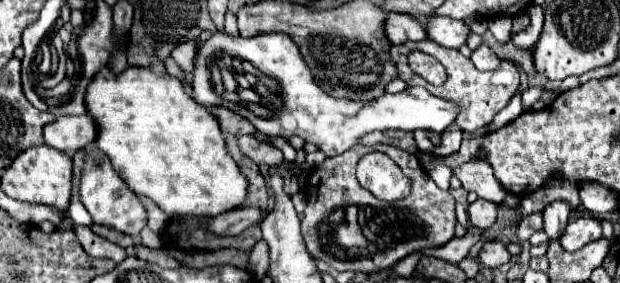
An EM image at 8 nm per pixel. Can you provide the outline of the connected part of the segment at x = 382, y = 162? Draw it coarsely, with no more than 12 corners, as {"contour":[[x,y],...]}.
{"contour":[[382,152],[356,166],[358,182],[380,200],[402,200],[412,180]]}

